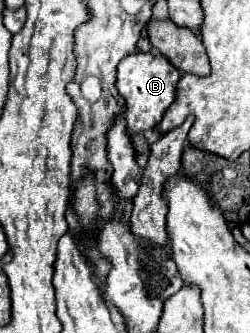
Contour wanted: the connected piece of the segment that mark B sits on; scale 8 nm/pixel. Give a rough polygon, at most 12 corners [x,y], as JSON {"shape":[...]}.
{"shape":[[160,53],[118,63],[116,89],[132,135],[154,129],[180,71]]}

